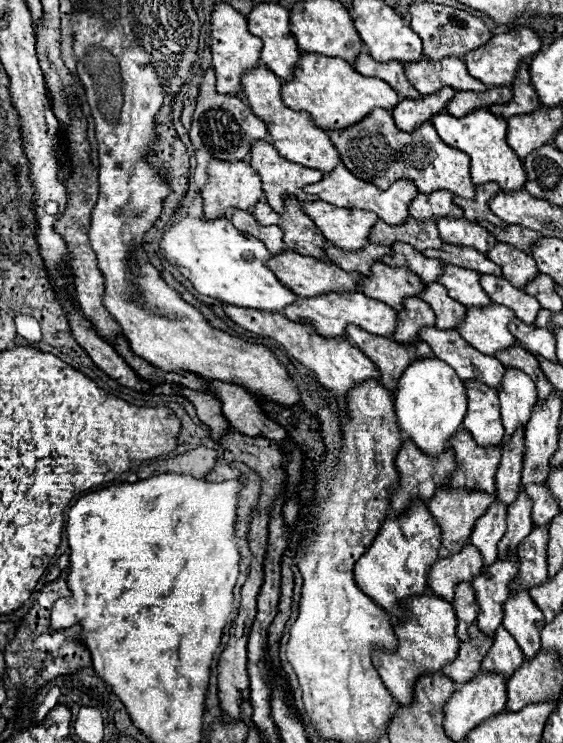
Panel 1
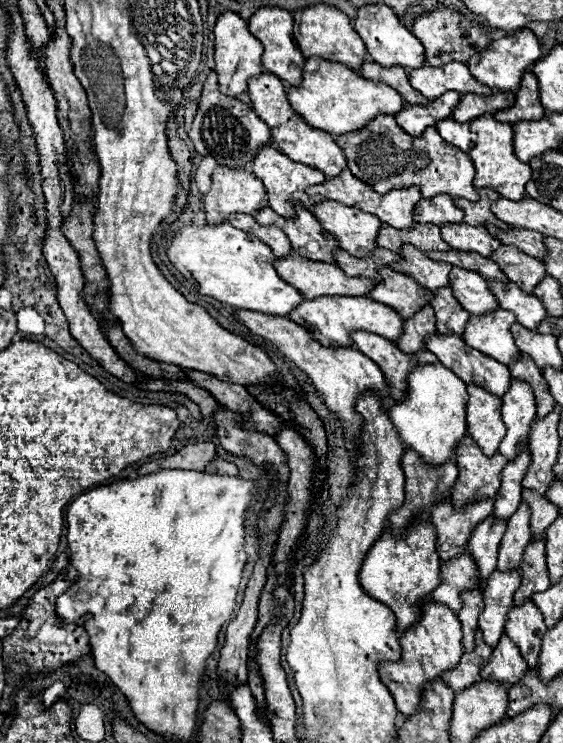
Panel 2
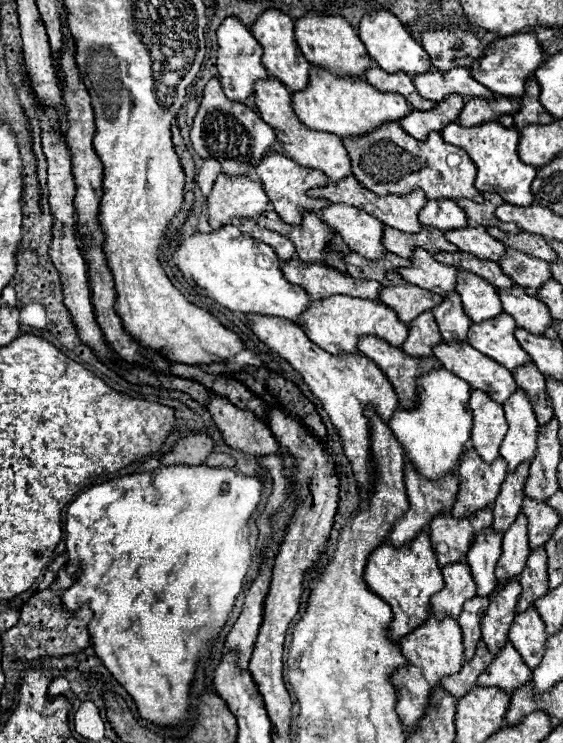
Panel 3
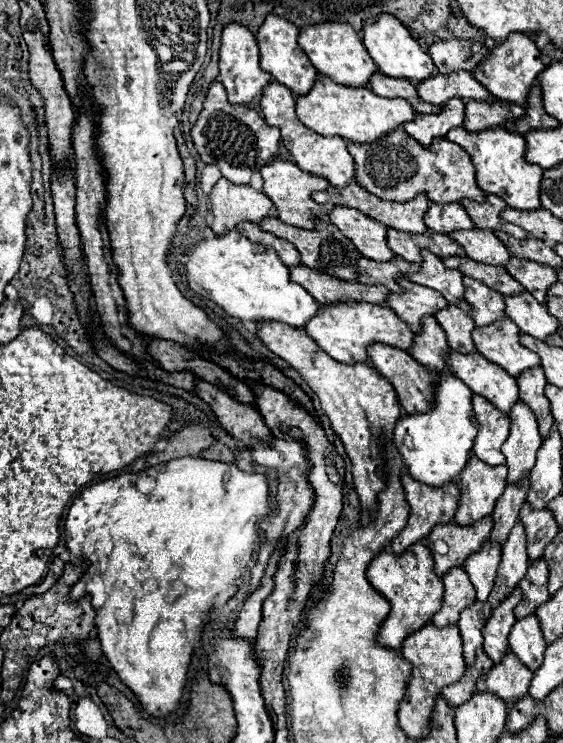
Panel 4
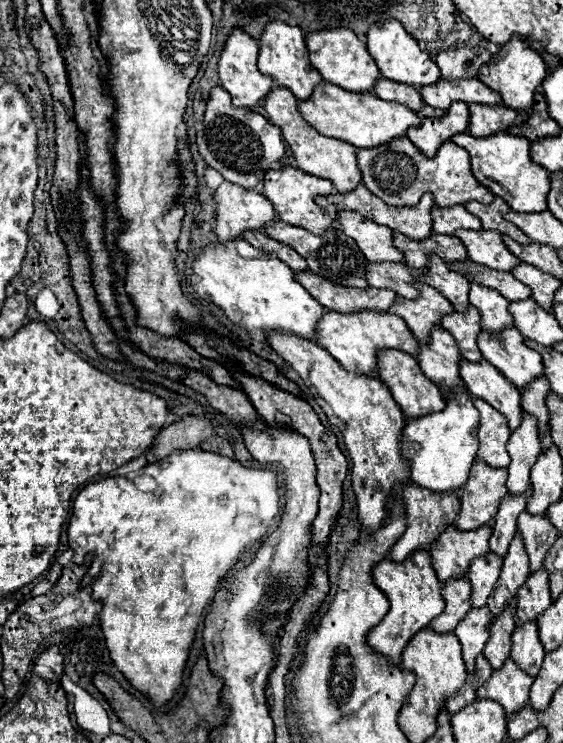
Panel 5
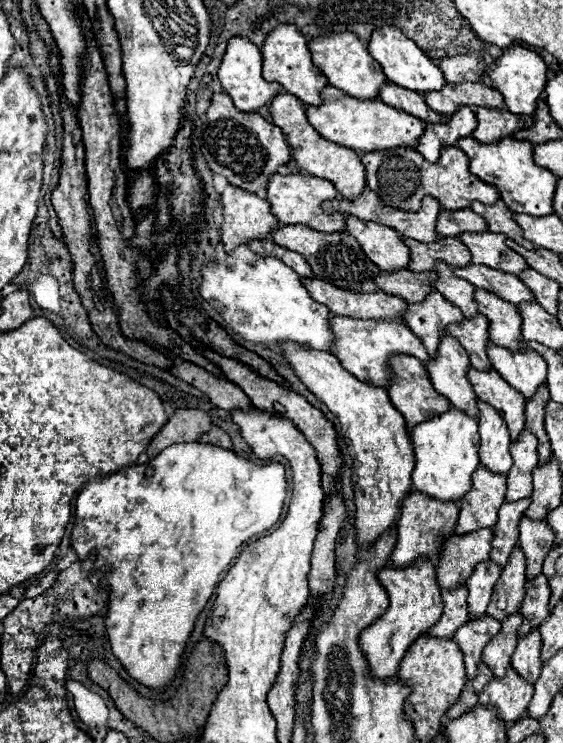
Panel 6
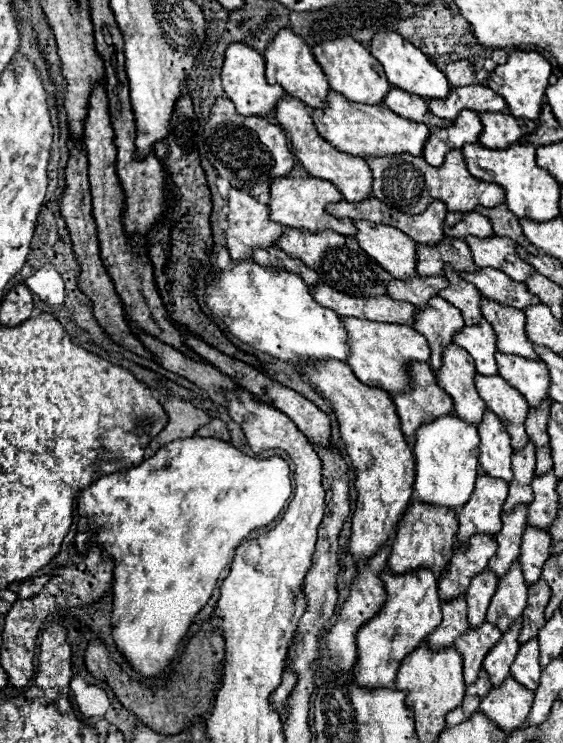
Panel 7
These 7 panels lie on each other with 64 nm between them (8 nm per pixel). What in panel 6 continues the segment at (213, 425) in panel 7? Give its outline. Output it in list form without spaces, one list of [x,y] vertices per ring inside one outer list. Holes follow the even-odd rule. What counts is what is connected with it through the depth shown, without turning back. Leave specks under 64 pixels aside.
[[[212,426],[206,434],[202,434],[198,438],[200,442],[210,442],[210,444],[216,444],[216,446],[222,446],[226,450],[232,448],[232,442],[230,442],[230,436],[220,428],[220,426]]]

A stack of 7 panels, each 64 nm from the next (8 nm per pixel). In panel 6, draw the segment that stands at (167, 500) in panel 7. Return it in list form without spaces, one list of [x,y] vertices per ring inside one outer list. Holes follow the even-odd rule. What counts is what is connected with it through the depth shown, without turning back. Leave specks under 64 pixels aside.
[[[182,442],[182,444],[172,444],[164,448],[154,460],[142,466],[132,466],[126,472],[112,474],[114,480],[102,480],[102,482],[92,482],[84,486],[84,490],[76,498],[76,526],[72,532],[72,548],[78,552],[78,556],[84,560],[90,556],[90,548],[96,548],[96,560],[98,564],[110,566],[110,574],[106,578],[106,588],[110,590],[110,606],[106,612],[106,628],[108,628],[108,638],[112,644],[114,656],[122,662],[122,666],[128,670],[132,678],[142,682],[148,688],[166,688],[178,668],[180,668],[180,656],[184,652],[184,646],[188,642],[188,636],[194,628],[194,622],[202,608],[208,604],[208,600],[214,594],[214,586],[220,582],[220,574],[226,572],[234,558],[240,554],[240,546],[248,542],[248,538],[272,528],[280,512],[284,508],[284,500],[288,496],[288,480],[286,480],[286,468],[280,462],[270,462],[270,464],[254,464],[242,456],[238,456],[232,450],[214,446],[214,444],[202,444],[202,442]],[[144,480],[150,480],[148,484],[142,484]]]

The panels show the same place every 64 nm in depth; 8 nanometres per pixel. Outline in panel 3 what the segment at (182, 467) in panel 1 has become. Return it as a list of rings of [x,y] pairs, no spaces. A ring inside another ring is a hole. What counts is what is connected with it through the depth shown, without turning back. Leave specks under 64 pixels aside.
[[[186,434],[180,438],[170,452],[162,454],[160,462],[164,466],[170,466],[174,462],[184,462],[184,464],[200,464],[206,460],[206,456],[212,452],[212,438],[208,434]]]

